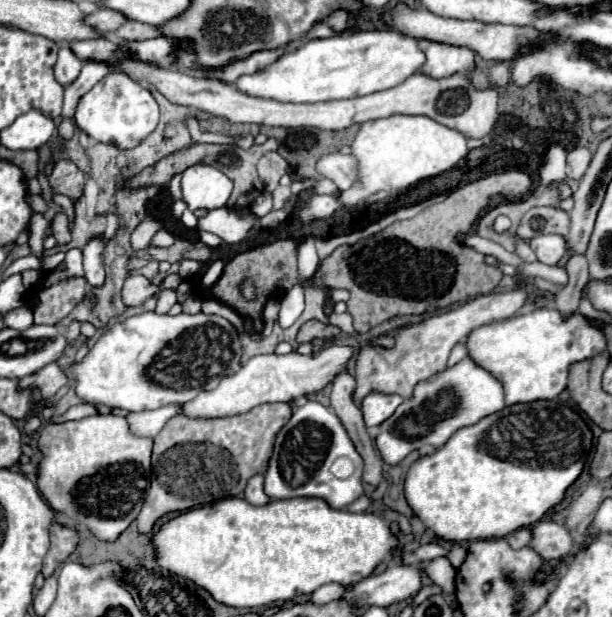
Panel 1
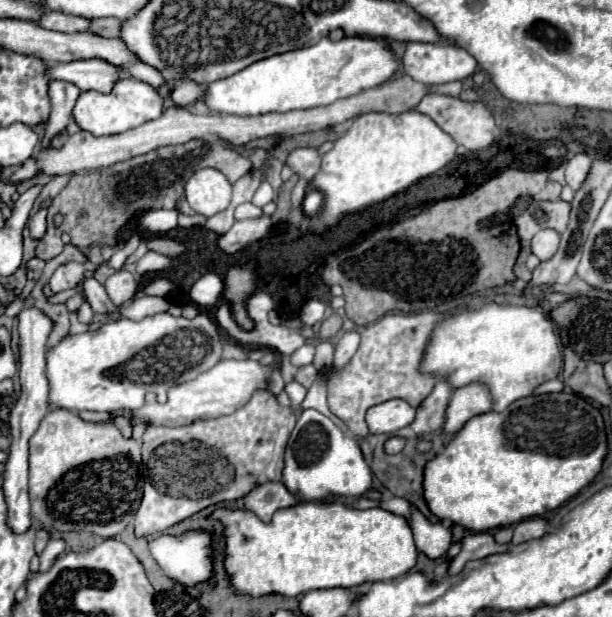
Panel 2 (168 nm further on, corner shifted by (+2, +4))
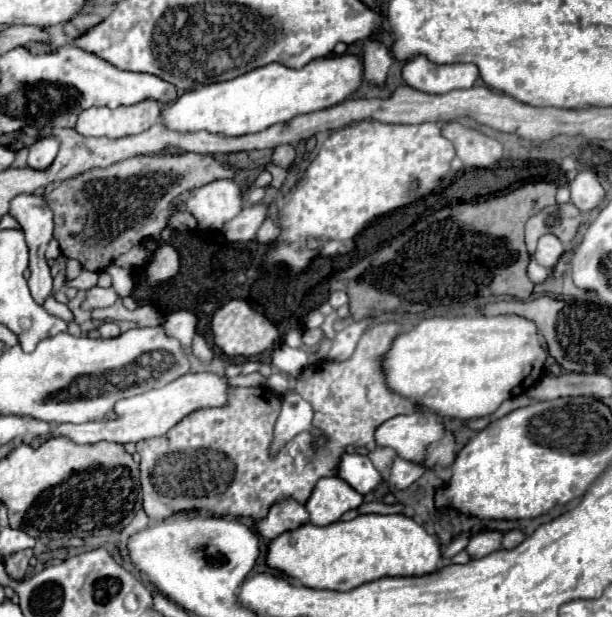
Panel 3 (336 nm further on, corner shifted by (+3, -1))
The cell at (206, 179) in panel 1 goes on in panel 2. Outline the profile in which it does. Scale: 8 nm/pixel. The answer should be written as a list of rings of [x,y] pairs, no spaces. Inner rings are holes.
[[[200,169],[188,179],[184,195],[196,213],[212,217],[230,205],[232,185],[218,169]]]

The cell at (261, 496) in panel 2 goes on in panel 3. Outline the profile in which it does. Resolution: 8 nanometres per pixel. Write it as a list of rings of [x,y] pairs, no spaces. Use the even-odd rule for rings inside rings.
[[[283,500],[277,506],[285,506],[285,510],[283,510],[283,530],[295,530],[295,528],[309,522],[309,514],[307,514],[305,506],[297,504],[295,500]]]

